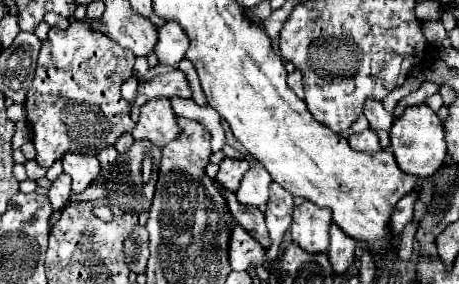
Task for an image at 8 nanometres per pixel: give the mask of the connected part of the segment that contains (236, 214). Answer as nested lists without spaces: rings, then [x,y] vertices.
[[[223,187],[221,189],[221,195],[225,197],[227,201],[227,207],[233,215],[233,219],[257,241],[261,243],[263,249],[267,249],[271,245],[271,239],[269,239],[269,231],[267,231],[267,225],[265,225],[265,217],[263,213],[257,209],[257,207],[247,207],[247,205],[241,205],[235,197],[233,191],[227,191]]]

